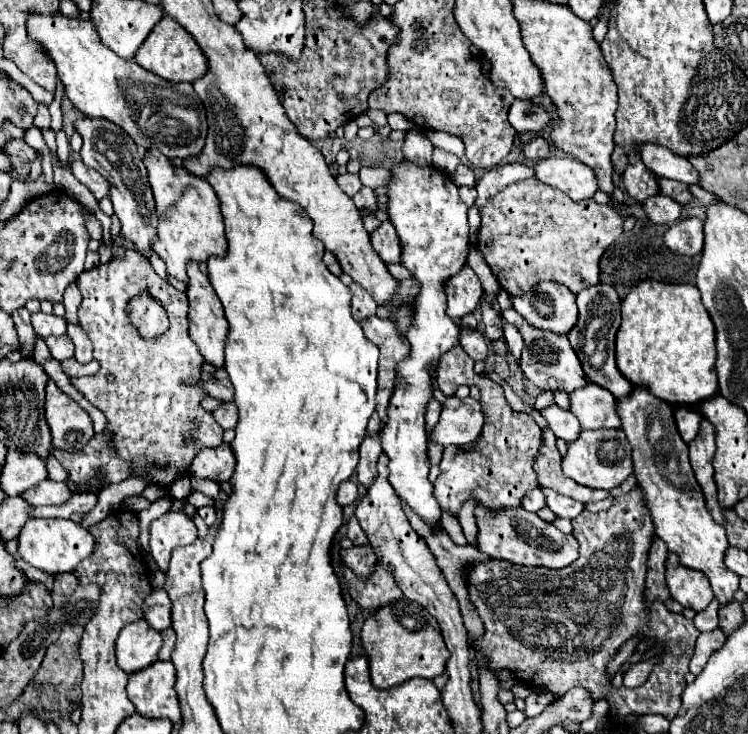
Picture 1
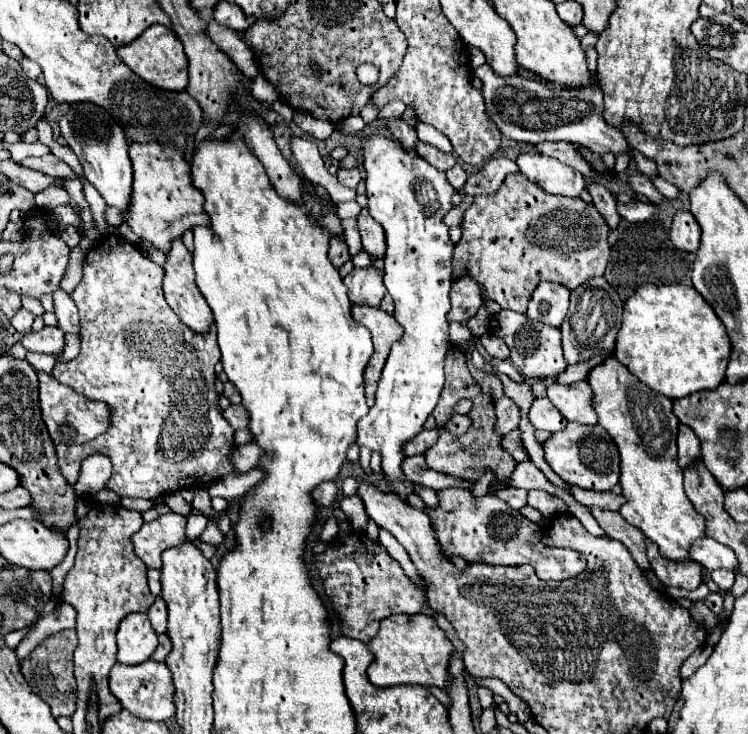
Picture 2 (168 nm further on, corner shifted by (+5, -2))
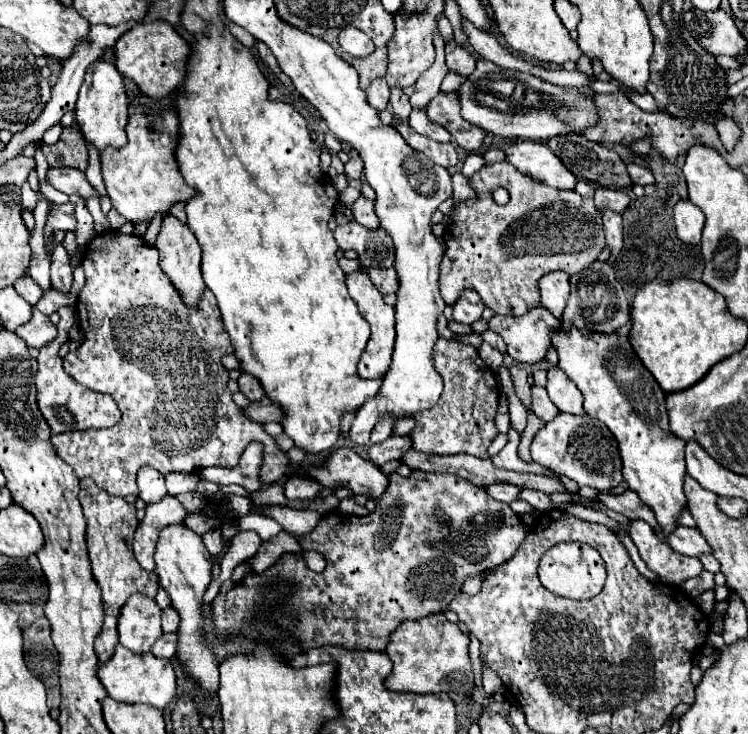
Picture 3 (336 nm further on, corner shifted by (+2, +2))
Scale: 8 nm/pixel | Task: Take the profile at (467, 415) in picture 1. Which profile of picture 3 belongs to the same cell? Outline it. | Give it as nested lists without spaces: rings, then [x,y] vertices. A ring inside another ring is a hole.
[[[390,436],[380,444],[372,444],[368,450],[370,462],[376,466],[382,466],[384,462],[398,460],[408,448],[410,448],[410,438],[408,436]]]

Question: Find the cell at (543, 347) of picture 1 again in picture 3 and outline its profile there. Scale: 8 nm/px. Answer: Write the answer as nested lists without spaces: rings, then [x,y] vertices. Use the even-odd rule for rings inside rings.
[[[538,306],[522,316],[492,316],[488,326],[504,338],[508,356],[520,364],[536,364],[546,360],[548,332],[560,328],[560,320]]]

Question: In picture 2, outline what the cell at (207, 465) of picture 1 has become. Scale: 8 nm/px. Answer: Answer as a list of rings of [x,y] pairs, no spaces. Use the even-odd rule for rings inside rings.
[[[245,444],[245,446],[237,446],[231,452],[231,464],[235,468],[235,472],[245,474],[251,468],[257,466],[257,460],[261,458],[261,450],[257,448],[257,444]]]

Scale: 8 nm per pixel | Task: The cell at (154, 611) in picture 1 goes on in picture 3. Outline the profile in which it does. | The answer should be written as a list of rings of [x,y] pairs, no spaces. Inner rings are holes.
[[[166,608],[162,612],[162,630],[170,634],[170,632],[178,632],[178,626],[180,626],[180,614],[176,614],[174,608]]]

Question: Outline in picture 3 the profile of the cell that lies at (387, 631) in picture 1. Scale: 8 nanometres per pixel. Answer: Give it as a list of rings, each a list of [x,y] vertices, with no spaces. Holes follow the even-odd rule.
[[[432,614],[422,620],[408,620],[396,628],[390,636],[386,654],[390,656],[394,670],[386,680],[386,686],[394,692],[446,692],[454,704],[464,702],[476,690],[472,662],[468,654],[468,636],[458,624],[448,622],[444,614]]]

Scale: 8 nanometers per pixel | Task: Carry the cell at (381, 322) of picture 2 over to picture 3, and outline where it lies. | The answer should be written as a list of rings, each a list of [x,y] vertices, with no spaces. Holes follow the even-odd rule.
[[[364,268],[346,274],[346,286],[348,286],[348,292],[350,292],[352,300],[358,304],[360,314],[368,320],[370,330],[372,330],[370,340],[368,340],[368,344],[364,348],[364,354],[362,354],[357,365],[357,373],[361,378],[379,378],[389,369],[392,352],[394,352],[394,338],[396,338],[396,332],[394,332],[394,308],[388,306],[382,300],[382,294],[370,282],[370,278],[368,278],[368,274],[366,274]]]

